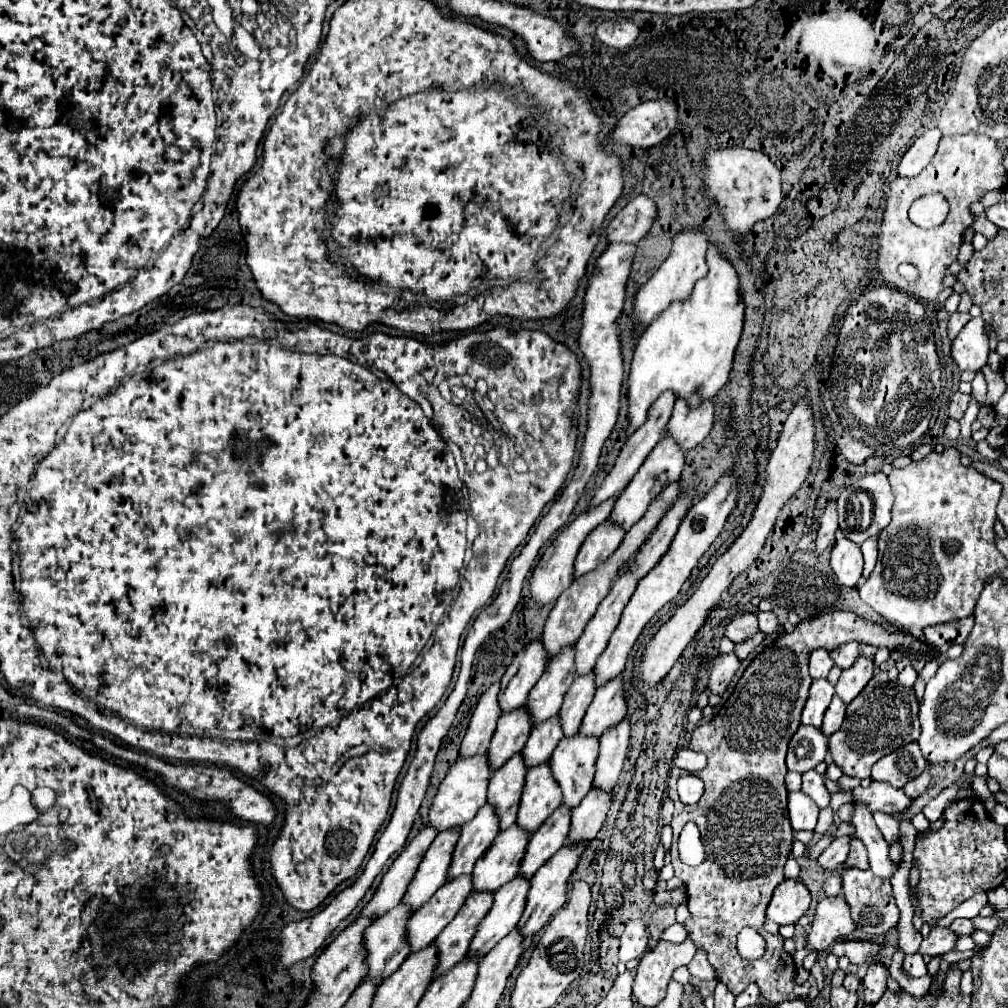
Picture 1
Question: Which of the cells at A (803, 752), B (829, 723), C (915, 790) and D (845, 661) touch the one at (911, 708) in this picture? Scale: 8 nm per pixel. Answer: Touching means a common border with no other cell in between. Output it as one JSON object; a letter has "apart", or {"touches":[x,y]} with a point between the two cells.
{"A":{"touches":[828,744]},"B":{"touches":[841,723]},"C":"apart","D":"apart"}

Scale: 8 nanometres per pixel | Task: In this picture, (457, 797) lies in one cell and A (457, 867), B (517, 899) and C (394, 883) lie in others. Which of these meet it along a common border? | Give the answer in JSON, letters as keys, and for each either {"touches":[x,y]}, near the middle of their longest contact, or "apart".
{"A":{"touches":[474,815]},"B":"apart","C":{"touches":[434,827]}}

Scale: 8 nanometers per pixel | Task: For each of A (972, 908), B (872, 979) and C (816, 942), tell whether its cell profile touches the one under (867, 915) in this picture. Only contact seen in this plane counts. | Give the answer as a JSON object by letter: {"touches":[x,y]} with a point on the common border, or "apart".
{"A":"apart","B":"apart","C":{"touches":[849,909]}}

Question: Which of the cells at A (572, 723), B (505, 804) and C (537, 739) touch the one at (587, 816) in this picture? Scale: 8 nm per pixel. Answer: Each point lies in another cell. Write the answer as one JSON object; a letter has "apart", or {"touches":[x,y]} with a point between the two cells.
{"A":"apart","B":"apart","C":"apart"}

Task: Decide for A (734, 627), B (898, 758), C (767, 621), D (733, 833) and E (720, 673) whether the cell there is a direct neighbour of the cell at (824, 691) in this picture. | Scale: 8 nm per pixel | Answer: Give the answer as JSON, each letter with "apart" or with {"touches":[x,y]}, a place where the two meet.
{"A":"apart","B":"apart","C":"apart","D":{"touches":[805,701]},"E":"apart"}

